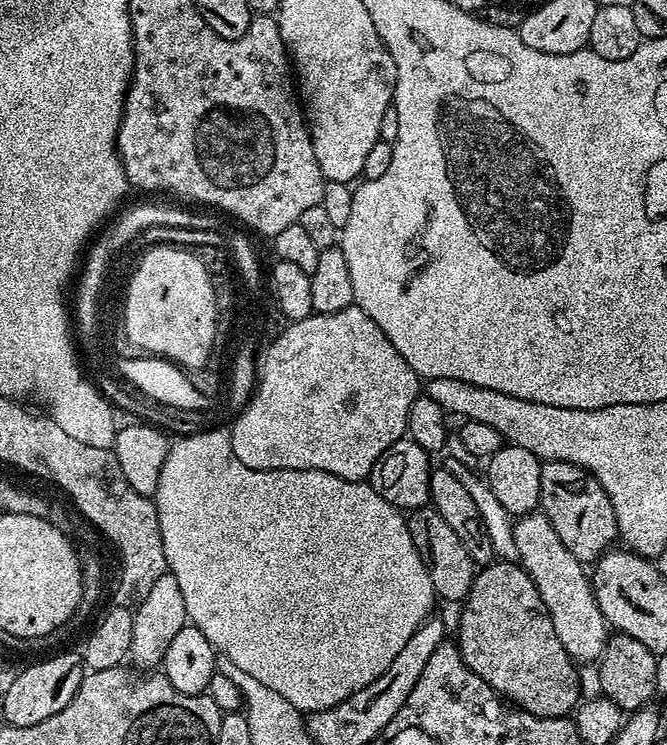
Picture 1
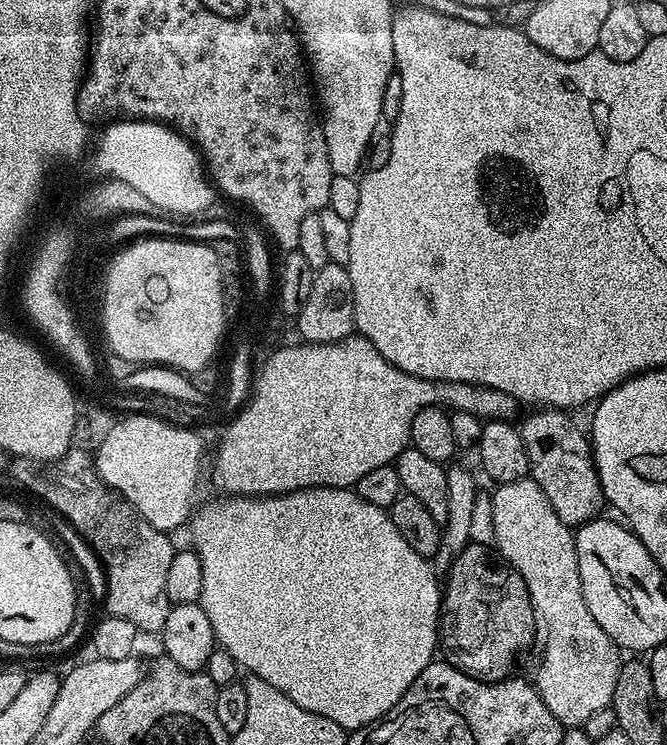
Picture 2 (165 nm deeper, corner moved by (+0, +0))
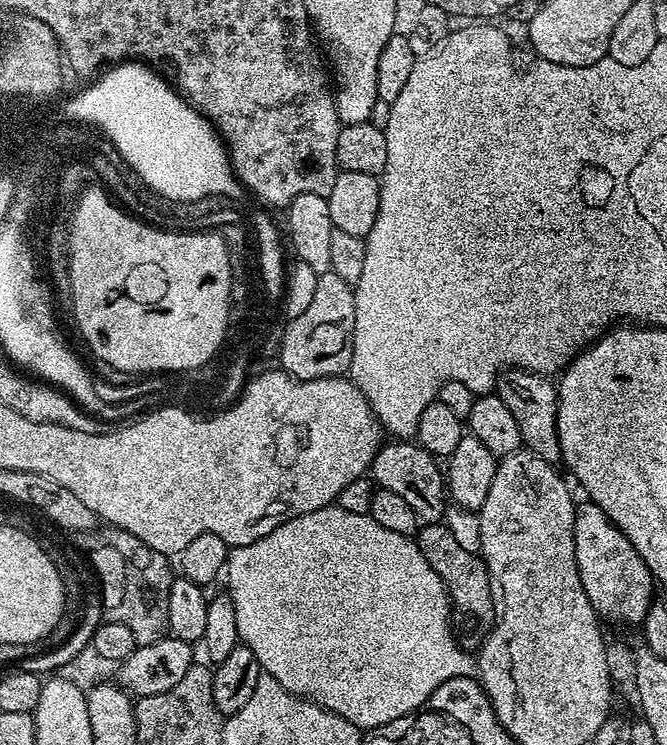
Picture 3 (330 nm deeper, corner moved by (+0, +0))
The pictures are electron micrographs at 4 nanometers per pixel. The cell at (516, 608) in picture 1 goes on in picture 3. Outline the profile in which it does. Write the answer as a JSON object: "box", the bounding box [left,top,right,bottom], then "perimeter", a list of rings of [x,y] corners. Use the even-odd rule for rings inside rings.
{"box":[414,522,494,637],"perimeter":[[[444,522],[421,523],[414,539],[416,545],[422,550],[426,562],[434,566],[438,578],[442,578],[444,587],[448,590],[450,608],[458,621],[459,631],[461,628],[466,635],[479,637],[491,629],[488,627],[492,624],[494,581],[488,575],[488,567],[485,566],[483,559],[477,553],[466,550],[456,537],[456,532],[448,529],[446,525],[447,523]],[[458,619],[460,619],[460,624]]]}

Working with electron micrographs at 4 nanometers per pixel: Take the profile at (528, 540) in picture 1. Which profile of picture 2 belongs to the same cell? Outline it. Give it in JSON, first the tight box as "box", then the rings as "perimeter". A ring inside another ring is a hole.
{"box":[490,478,622,725],"perimeter":[[[525,478],[506,482],[495,490],[490,496],[494,548],[504,563],[522,576],[530,594],[539,639],[544,639],[534,677],[536,692],[560,724],[587,725],[587,720],[611,705],[622,665],[621,649],[594,622],[594,614],[590,614],[586,598],[582,598],[573,529],[554,514],[554,506],[550,506],[550,498],[546,498],[542,486]]]}

